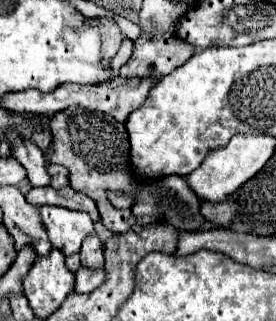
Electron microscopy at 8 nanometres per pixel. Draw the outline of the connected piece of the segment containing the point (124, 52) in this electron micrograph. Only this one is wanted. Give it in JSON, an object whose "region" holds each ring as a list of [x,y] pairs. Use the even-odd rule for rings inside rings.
{"region":[[[128,38],[122,42],[122,45],[116,54],[116,56],[112,59],[110,66],[114,71],[114,76],[119,75],[119,70],[126,61],[131,57],[133,51],[133,42]]]}

